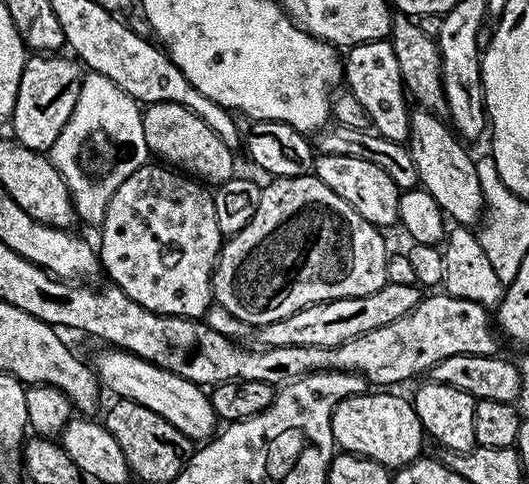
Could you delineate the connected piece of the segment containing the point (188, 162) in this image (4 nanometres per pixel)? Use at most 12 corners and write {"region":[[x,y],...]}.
{"region":[[173,102],[143,111],[161,163],[204,184],[234,176],[234,151]]}

